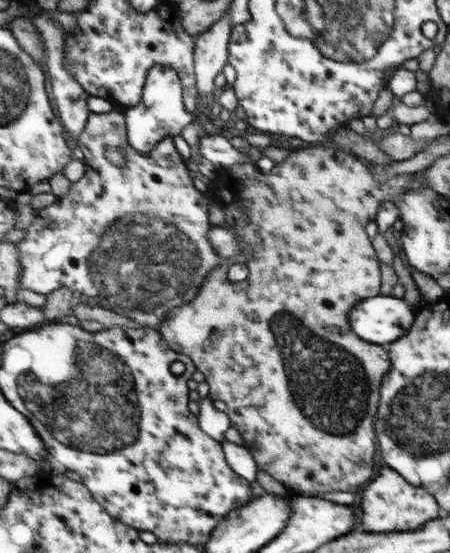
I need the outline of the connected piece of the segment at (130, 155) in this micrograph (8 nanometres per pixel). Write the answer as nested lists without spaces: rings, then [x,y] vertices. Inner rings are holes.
[[[93,112],[90,116],[86,131],[80,135],[77,140],[77,150],[80,155],[88,163],[88,174],[86,178],[79,183],[73,183],[72,190],[66,196],[61,196],[58,201],[51,207],[47,207],[37,212],[37,217],[34,223],[28,227],[26,237],[19,245],[22,253],[22,262],[24,262],[24,275],[22,275],[22,284],[24,287],[37,293],[49,296],[54,291],[62,289],[62,287],[70,287],[74,291],[81,291],[89,297],[97,297],[102,300],[106,310],[114,310],[122,317],[128,317],[130,322],[133,322],[134,327],[145,327],[146,329],[160,329],[163,322],[174,310],[182,308],[182,305],[188,305],[190,301],[197,297],[202,289],[202,283],[206,277],[224,263],[225,259],[219,257],[219,253],[215,251],[215,247],[210,241],[210,221],[208,221],[208,201],[206,197],[194,187],[192,177],[180,157],[180,153],[174,147],[172,137],[166,136],[162,138],[155,148],[149,152],[143,152],[135,148],[129,140],[129,124],[125,113],[116,112],[96,113]],[[108,145],[118,146],[124,156],[124,165],[116,166],[108,157],[106,157],[106,147]]]

